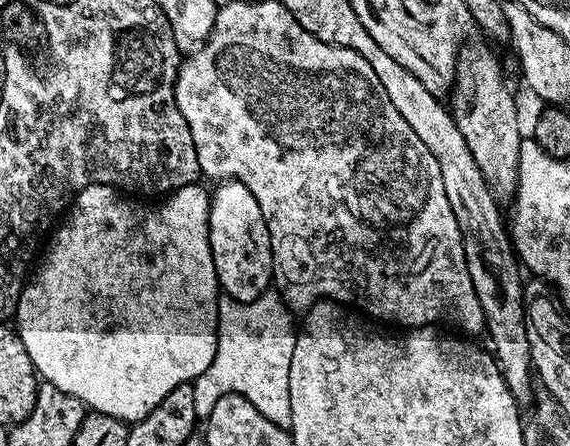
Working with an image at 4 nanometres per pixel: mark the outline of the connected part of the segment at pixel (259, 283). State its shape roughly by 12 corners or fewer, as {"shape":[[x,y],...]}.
{"shape":[[246,185],[210,195],[210,253],[227,298],[272,283],[268,226]]}

